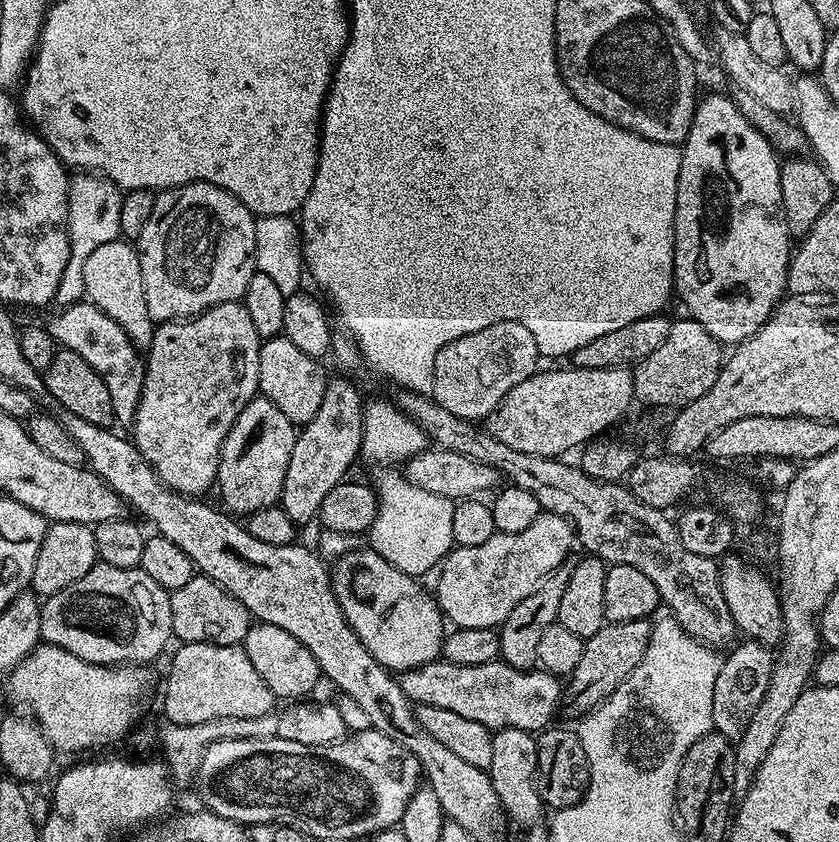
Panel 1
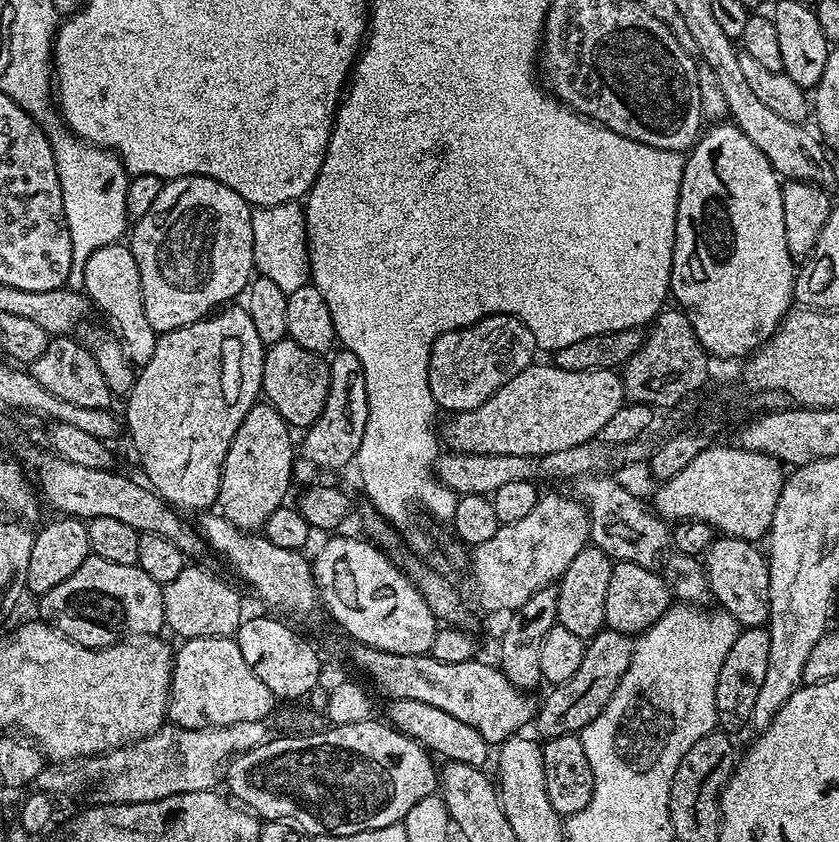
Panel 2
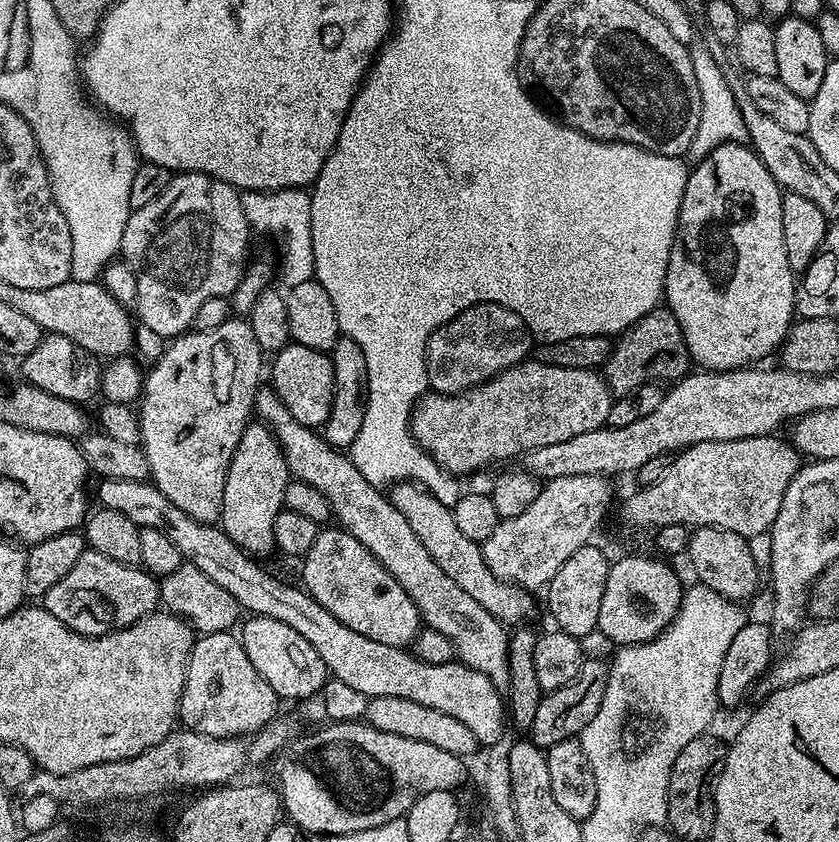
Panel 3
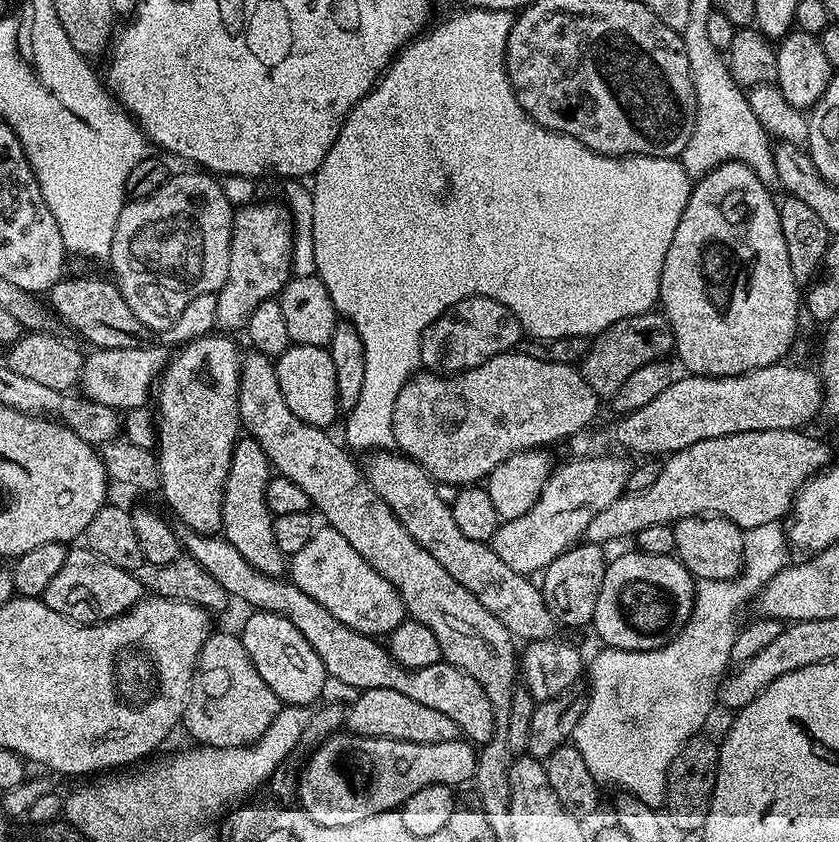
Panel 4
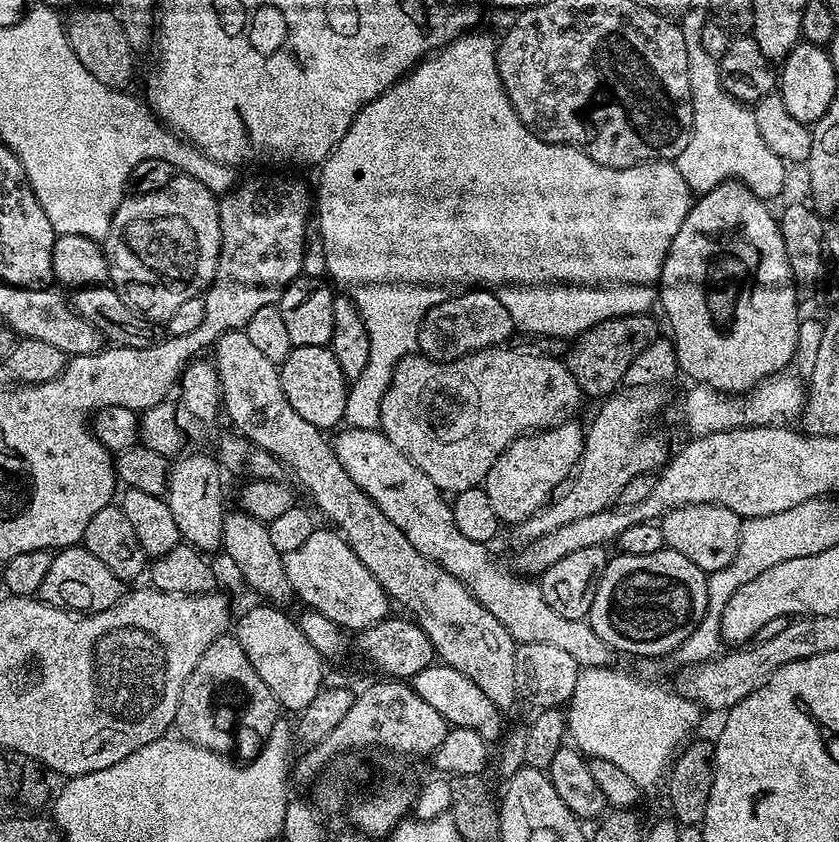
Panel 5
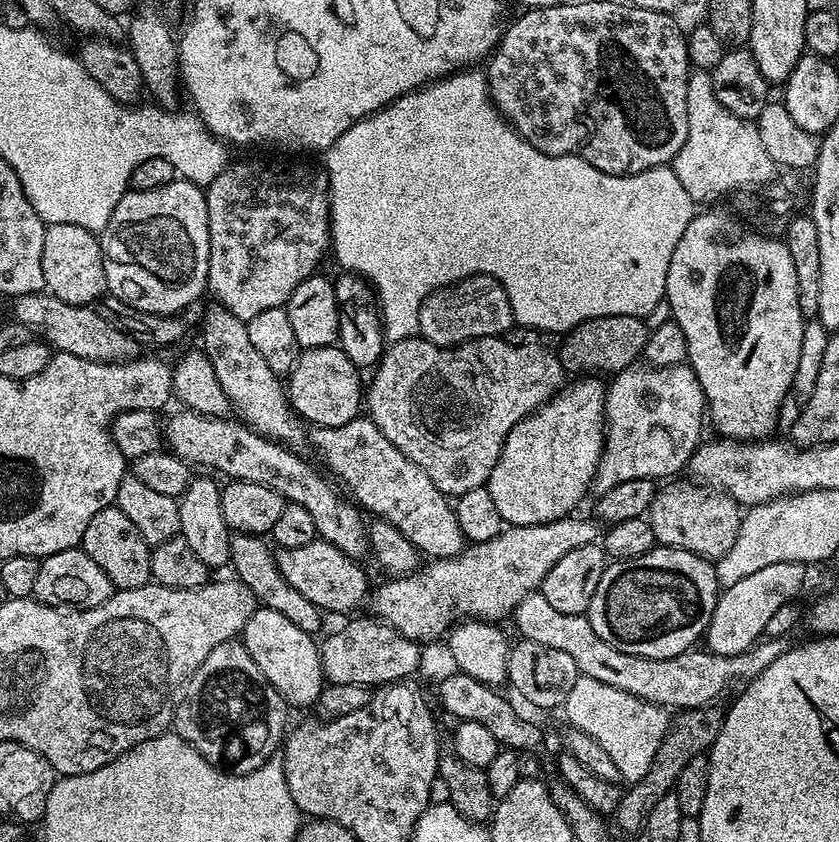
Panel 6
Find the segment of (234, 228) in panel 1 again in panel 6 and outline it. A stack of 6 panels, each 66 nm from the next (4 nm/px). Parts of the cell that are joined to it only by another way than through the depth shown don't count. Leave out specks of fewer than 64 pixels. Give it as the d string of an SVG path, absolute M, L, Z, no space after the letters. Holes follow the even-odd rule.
M177 178L158 190L125 192L118 206L114 206L114 214L110 214L110 222L106 222L98 239L106 270L107 291L139 312L153 312L159 316L183 313L183 308L194 303L208 288L208 197L205 189L199 184L193 184L191 179Z

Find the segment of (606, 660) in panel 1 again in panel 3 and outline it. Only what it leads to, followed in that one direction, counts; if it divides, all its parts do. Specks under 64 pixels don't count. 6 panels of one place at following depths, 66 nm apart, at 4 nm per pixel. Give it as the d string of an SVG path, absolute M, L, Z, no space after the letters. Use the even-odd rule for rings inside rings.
M592 658L585 659L584 665L580 667L580 673L572 683L565 688L544 693L544 697L538 702L538 710L534 713L534 722L530 729L532 743L546 750L558 742L579 737L580 732L592 721L594 714L598 714L602 706L609 671L607 663L603 664L602 661Z

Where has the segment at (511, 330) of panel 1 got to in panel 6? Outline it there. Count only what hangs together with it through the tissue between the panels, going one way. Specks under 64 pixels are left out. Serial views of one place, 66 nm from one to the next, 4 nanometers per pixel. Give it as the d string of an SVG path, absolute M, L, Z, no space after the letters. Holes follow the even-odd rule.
M471 276L429 292L418 310L419 335L439 348L456 348L478 338L503 337L514 328L506 290L492 276Z

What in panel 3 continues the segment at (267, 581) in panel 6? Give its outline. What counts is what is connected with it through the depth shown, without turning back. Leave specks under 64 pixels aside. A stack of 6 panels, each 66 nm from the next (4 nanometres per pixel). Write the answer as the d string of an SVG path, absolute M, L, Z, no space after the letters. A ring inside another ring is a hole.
M249 422L226 474L219 527L253 558L265 558L277 551L274 518L284 508L284 494L290 479L287 460L268 424Z

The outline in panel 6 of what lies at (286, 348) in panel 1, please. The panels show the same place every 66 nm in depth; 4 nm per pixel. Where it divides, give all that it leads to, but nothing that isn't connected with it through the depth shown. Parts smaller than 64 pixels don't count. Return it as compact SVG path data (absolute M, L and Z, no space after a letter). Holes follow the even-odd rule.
M338 346L331 348L305 348L297 355L296 365L286 376L287 403L302 421L317 428L346 426L362 412L365 381L360 381L361 369L346 358Z

